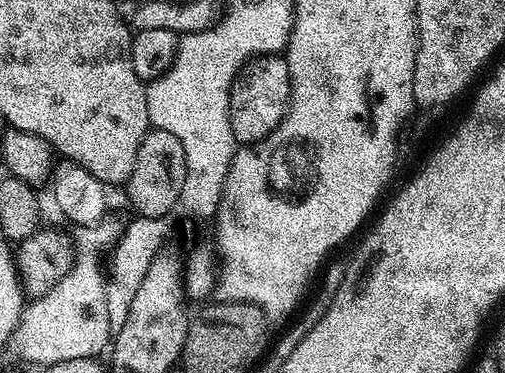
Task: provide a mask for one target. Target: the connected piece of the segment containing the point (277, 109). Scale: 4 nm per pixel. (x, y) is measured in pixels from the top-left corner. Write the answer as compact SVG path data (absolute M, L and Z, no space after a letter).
M260 57L247 64L231 86L231 128L236 144L260 143L279 127L291 105L291 78L286 58Z

